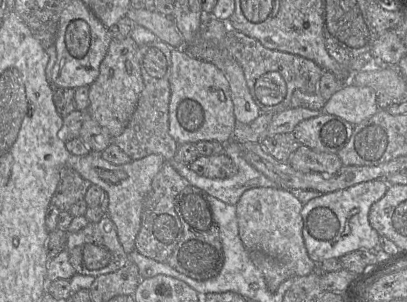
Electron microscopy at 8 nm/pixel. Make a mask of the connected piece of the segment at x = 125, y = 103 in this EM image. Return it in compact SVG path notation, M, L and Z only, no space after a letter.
M130 36L124 39L112 39L100 64L98 77L89 86L87 113L111 137L119 136L126 128L144 87L138 63L138 48Z

